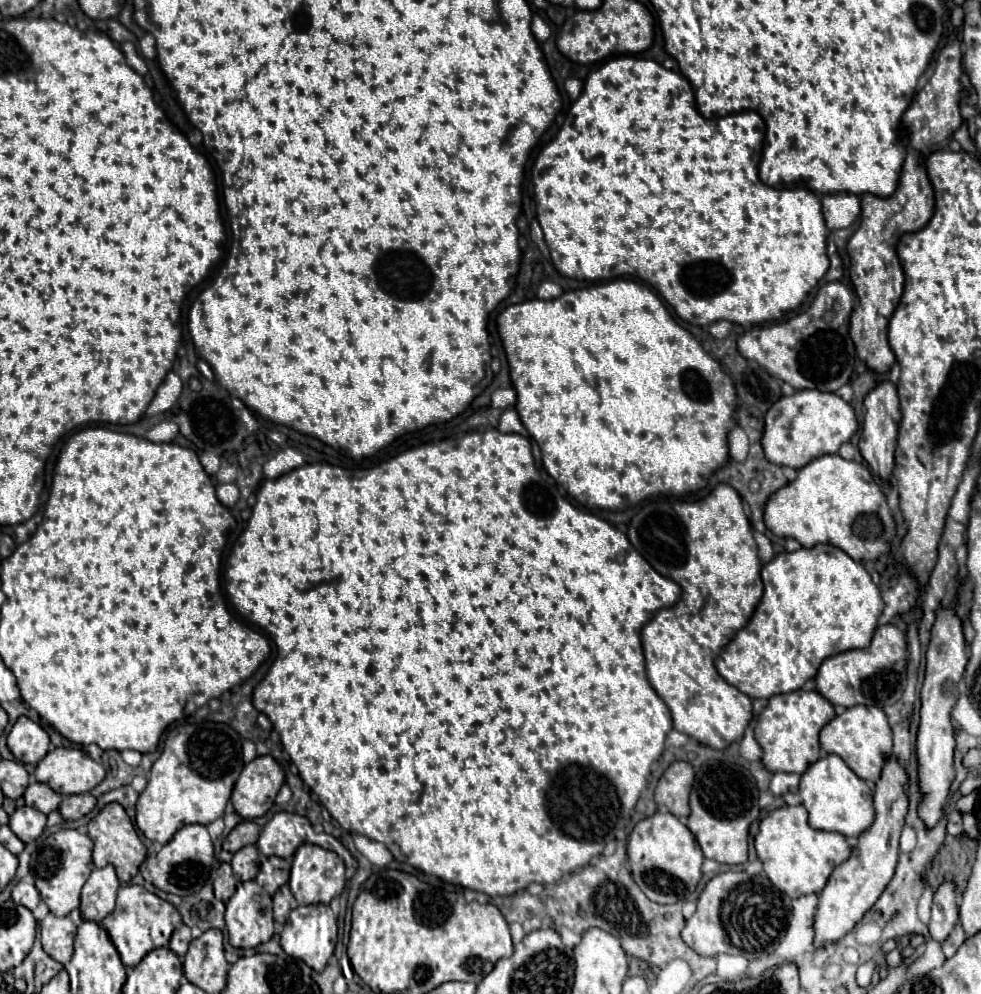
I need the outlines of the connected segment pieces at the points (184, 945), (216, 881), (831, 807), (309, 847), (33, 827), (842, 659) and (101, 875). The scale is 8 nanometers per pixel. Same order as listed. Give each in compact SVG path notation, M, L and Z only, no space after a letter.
M182 924L178 930L174 930L174 934L172 934L170 942L168 942L168 948L170 948L176 956L180 956L180 960L182 960L184 954L186 954L186 950L188 950L190 940L192 940L190 928L188 928L186 924Z
M220 863L212 872L211 880L213 881L214 894L222 902L226 902L234 894L236 884L238 884L238 879L229 863Z
M828 754L808 766L808 770L802 774L798 794L802 798L802 806L808 810L808 824L816 830L860 836L874 822L872 790L836 754Z
M302 844L294 854L288 884L298 904L330 904L330 900L340 896L346 888L344 862L332 850L324 850L316 844Z
M22 806L22 808L16 808L16 812L10 816L8 826L20 840L32 842L42 834L42 830L46 826L46 816L42 812L38 812L36 808Z
M894 624L878 626L868 648L846 650L836 656L826 658L816 674L816 690L830 702L844 708L864 704L864 706L888 706L896 704L906 688L906 664L908 646L906 634Z
M112 866L94 870L82 888L82 904L80 904L82 918L94 922L104 920L116 906L118 888L120 882Z

